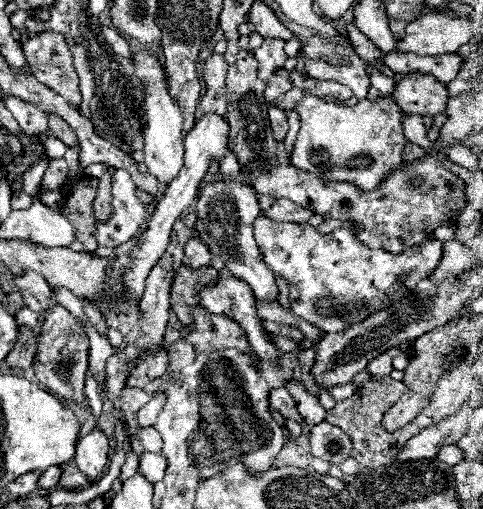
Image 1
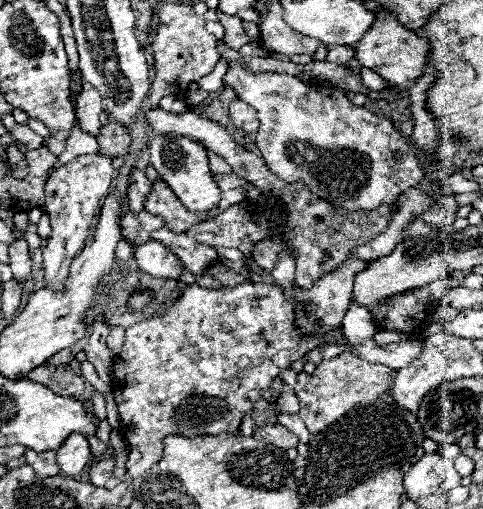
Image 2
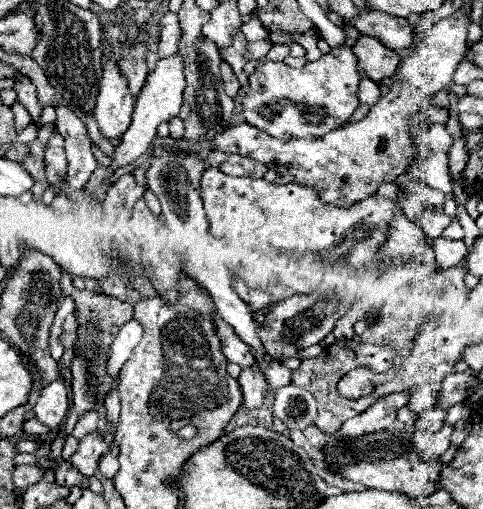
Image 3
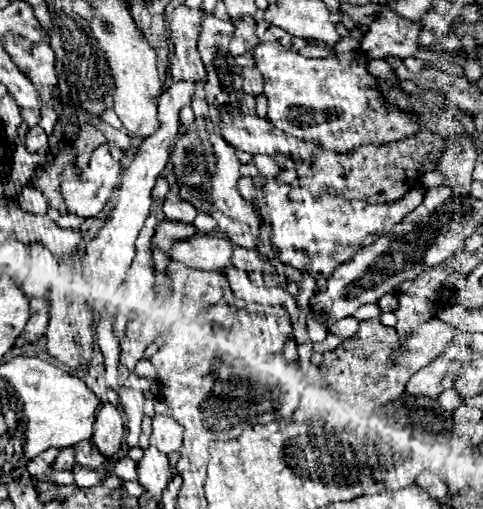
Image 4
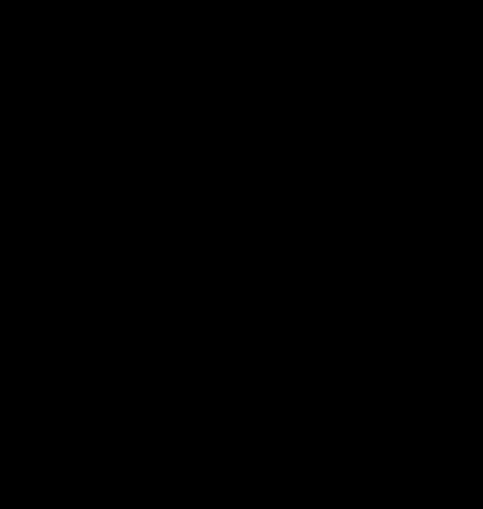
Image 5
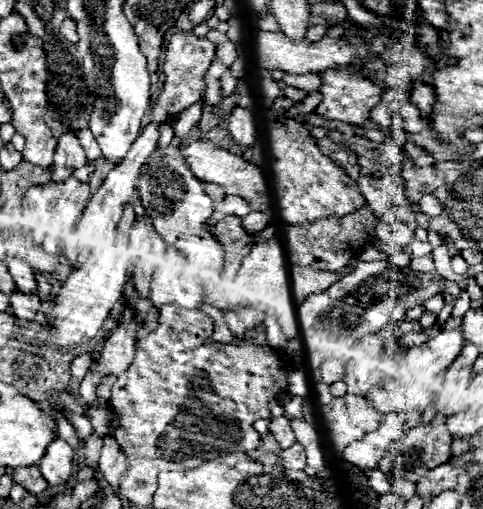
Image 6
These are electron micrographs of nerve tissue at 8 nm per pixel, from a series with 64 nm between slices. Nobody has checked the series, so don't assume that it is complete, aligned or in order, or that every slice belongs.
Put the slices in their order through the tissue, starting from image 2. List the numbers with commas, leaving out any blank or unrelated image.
2, 6, 4, 1, 3

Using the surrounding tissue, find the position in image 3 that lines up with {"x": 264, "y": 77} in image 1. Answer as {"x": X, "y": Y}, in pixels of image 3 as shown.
{"x": 217, "y": 32}

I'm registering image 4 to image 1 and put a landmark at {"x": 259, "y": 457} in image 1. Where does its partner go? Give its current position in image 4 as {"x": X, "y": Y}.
{"x": 275, "y": 419}

